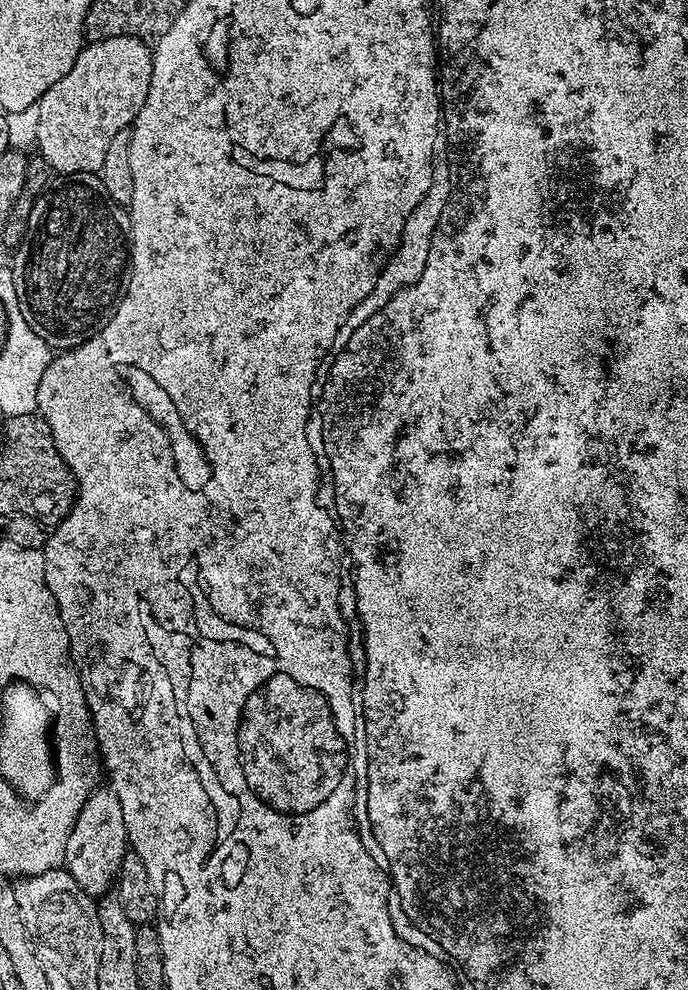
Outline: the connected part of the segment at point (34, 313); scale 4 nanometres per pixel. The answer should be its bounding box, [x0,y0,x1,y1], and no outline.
[10,172,130,350]

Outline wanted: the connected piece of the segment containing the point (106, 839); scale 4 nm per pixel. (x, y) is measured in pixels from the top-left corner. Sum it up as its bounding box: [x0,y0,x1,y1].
[63,787,129,898]

